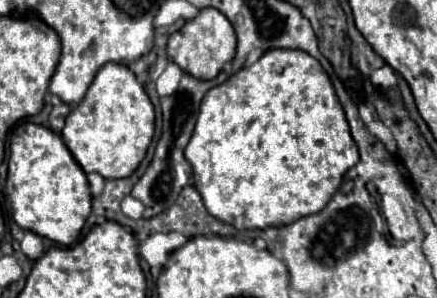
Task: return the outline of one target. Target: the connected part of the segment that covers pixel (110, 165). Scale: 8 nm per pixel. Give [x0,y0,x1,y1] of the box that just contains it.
[62,63,154,179]

